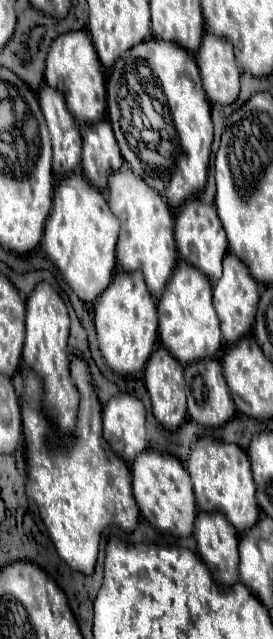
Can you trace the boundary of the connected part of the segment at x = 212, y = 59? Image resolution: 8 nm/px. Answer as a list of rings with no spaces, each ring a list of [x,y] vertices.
[[[205,34],[195,62],[201,72],[207,100],[223,106],[235,102],[239,96],[239,66],[233,56],[233,46],[225,38]]]

